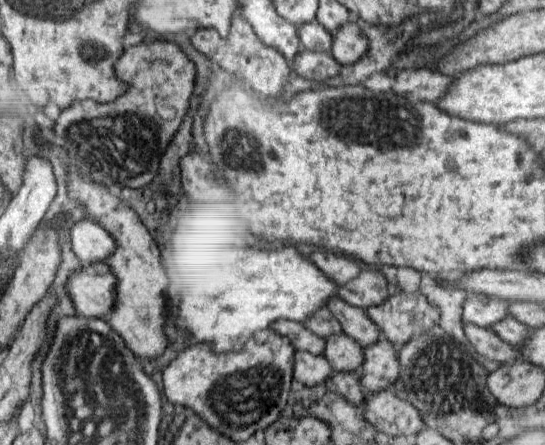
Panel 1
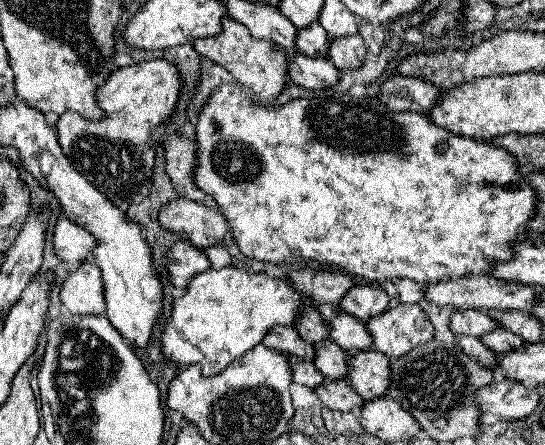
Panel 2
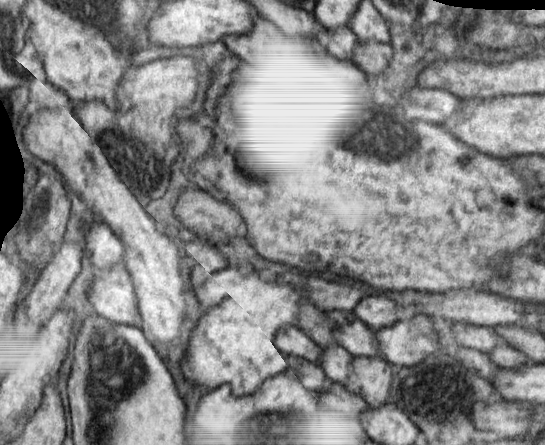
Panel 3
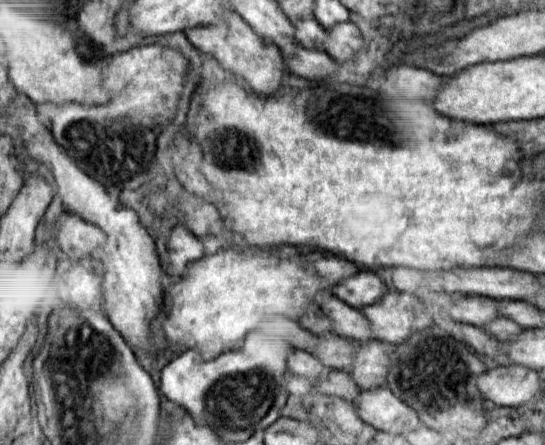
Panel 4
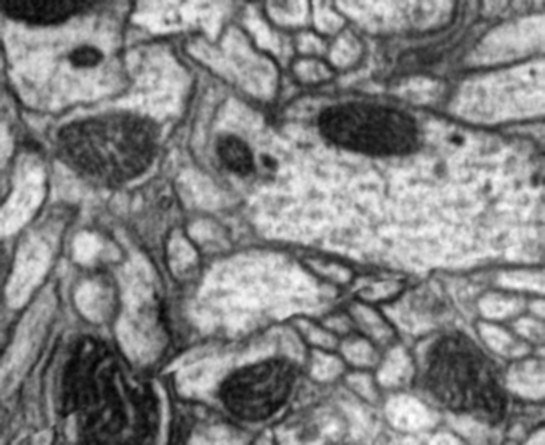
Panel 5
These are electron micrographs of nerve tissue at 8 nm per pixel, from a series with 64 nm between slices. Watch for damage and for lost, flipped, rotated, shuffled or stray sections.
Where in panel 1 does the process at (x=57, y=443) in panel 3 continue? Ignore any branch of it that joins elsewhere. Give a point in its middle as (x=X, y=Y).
(x=11, y=387)

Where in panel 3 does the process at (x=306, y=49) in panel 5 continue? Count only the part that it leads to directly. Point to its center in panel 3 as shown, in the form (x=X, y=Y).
(x=340, y=43)

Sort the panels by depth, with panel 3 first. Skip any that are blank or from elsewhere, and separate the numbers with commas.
3, 2, 4, 1, 5

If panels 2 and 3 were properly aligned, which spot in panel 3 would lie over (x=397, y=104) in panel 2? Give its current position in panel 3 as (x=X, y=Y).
(x=425, y=116)

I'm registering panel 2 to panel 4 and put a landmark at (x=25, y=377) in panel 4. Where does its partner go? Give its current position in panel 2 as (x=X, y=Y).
(x=33, y=389)

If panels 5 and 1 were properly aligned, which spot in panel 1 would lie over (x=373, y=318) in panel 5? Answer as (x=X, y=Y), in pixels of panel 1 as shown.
(x=364, y=322)

